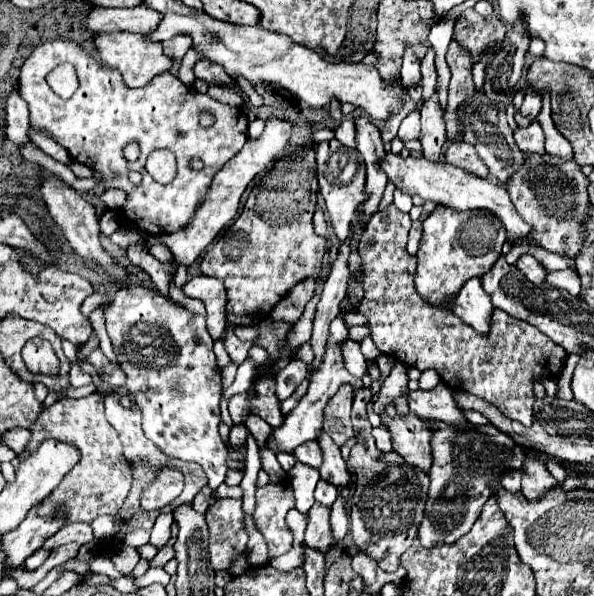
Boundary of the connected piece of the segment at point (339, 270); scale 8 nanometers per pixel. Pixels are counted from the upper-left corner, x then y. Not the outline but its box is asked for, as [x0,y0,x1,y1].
[310,246,350,368]

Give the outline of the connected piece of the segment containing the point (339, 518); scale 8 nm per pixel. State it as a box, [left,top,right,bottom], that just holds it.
[332,496,350,542]

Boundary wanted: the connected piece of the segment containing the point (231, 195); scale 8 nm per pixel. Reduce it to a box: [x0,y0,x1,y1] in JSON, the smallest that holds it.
[158,118,292,266]

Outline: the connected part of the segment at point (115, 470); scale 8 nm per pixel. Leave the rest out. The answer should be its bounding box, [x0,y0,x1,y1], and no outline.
[26,392,132,524]

